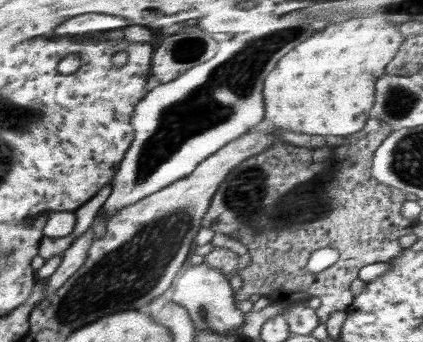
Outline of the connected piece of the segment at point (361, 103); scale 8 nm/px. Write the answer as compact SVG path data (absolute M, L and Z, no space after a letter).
M352 18L340 24L330 24L322 32L308 36L304 44L290 50L284 60L268 74L264 82L265 124L271 128L286 128L292 132L346 136L358 132L369 119L369 112L375 103L376 81L385 75L386 64L396 56L404 38L398 32L398 24L384 18Z

